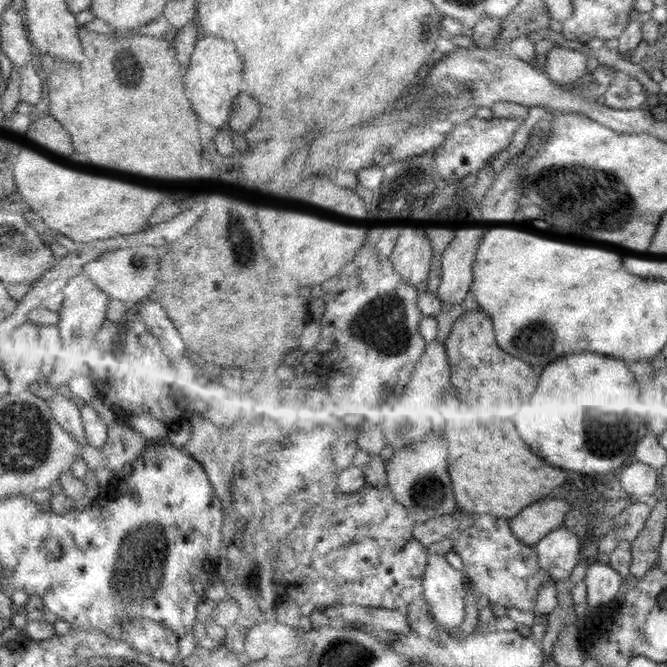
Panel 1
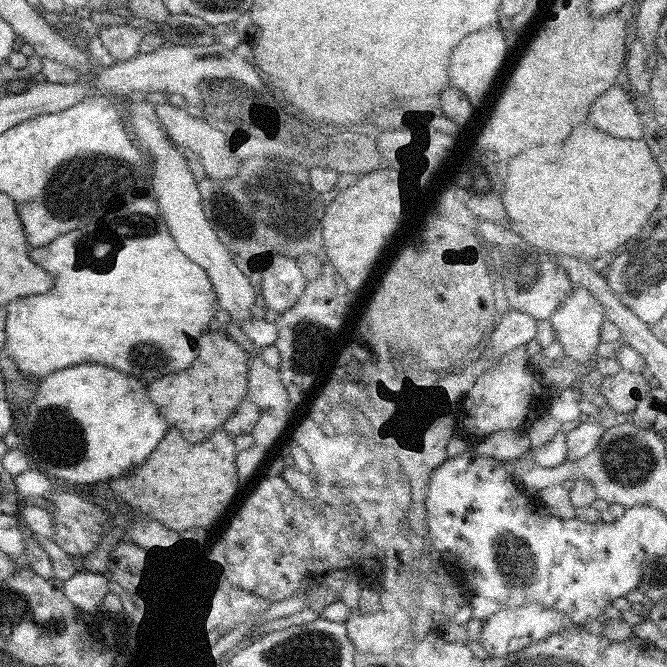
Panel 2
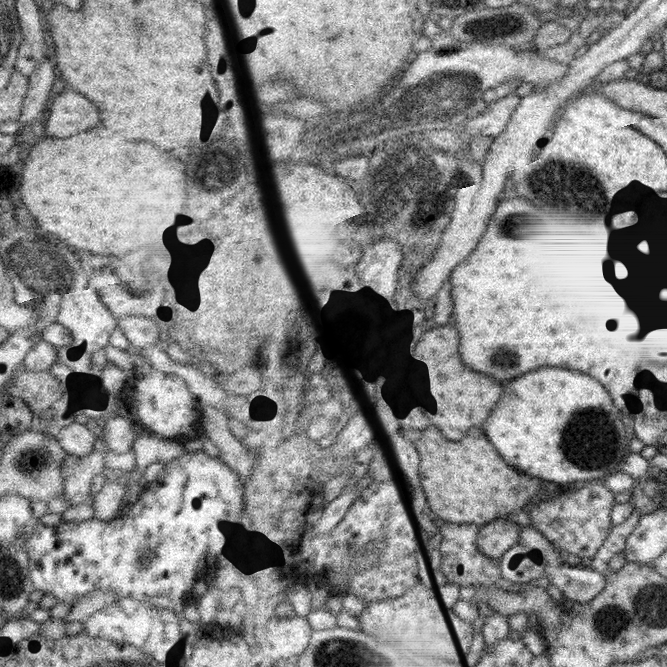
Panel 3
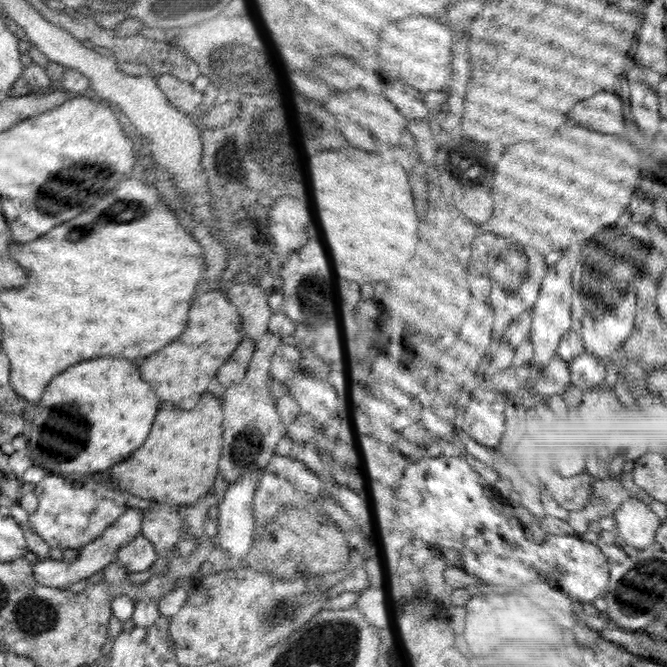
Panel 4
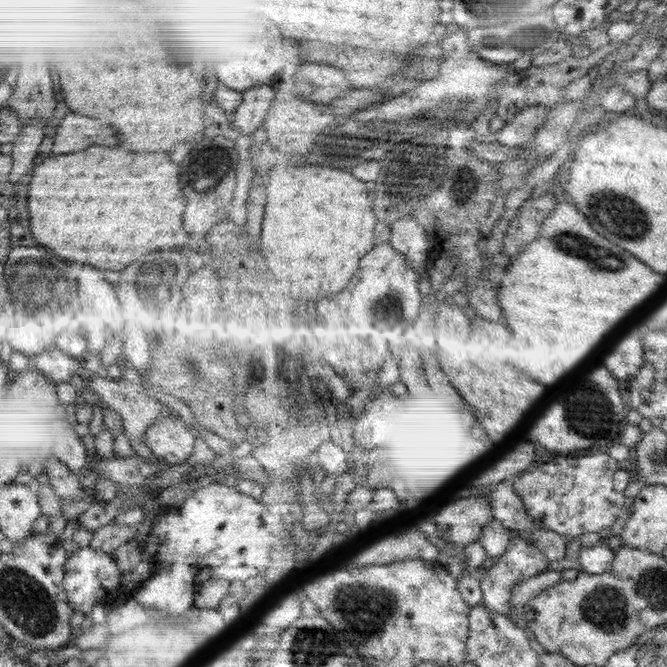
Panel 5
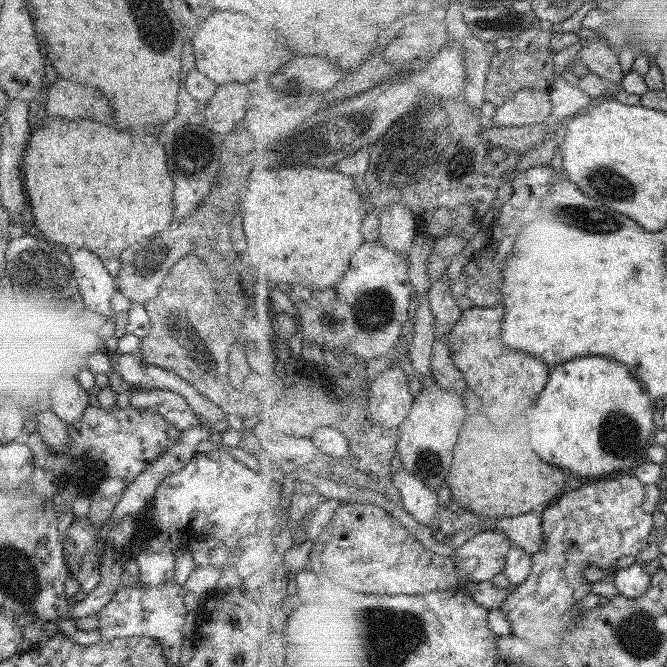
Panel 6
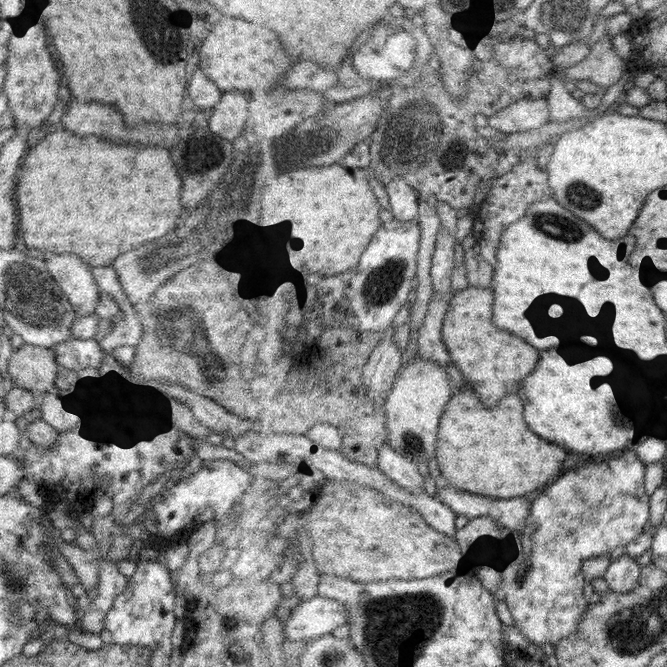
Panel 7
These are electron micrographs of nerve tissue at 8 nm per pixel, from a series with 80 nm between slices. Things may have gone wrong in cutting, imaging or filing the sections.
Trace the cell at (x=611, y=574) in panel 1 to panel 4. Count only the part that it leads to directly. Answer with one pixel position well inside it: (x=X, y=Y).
(x=92, y=557)

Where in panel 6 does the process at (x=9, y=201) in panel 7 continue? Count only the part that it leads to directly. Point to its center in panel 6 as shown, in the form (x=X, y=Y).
(x=12, y=135)

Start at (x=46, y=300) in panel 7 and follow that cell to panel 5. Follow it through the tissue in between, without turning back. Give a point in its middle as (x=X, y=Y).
(x=42, y=296)

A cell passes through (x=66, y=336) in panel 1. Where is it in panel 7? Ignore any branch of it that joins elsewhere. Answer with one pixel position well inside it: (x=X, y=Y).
(x=71, y=277)

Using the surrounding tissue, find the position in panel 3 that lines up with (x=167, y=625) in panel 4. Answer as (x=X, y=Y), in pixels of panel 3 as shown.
(x=478, y=635)

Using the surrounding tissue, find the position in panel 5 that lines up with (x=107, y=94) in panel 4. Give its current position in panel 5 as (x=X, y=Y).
(x=591, y=113)

